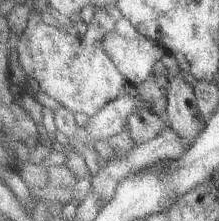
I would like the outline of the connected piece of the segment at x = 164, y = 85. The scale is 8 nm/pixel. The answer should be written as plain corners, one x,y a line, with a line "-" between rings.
158,61
152,77
135,86
128,84
125,91
132,93
134,97
142,97
152,105
152,112
164,115
169,99
170,78
168,69
162,65
162,61

